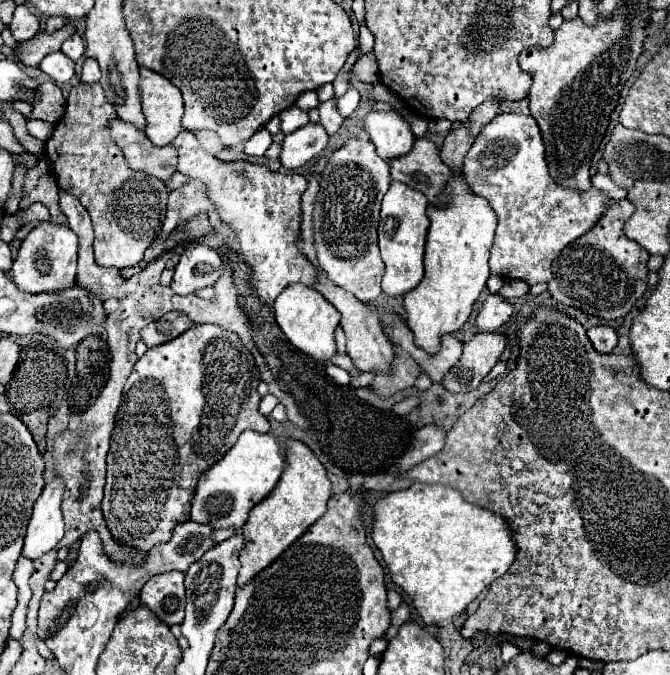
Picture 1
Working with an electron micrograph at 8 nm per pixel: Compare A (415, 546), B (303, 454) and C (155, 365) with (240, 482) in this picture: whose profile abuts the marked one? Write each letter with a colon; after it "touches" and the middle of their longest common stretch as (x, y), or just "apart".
A: apart
B: touches (270, 491)
C: touches (218, 461)

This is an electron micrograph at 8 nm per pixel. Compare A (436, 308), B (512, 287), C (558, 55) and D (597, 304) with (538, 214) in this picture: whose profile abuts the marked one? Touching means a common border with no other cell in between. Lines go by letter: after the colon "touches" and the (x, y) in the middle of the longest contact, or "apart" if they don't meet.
A: touches (491, 209)
B: touches (518, 279)
C: touches (547, 162)
D: touches (572, 241)

